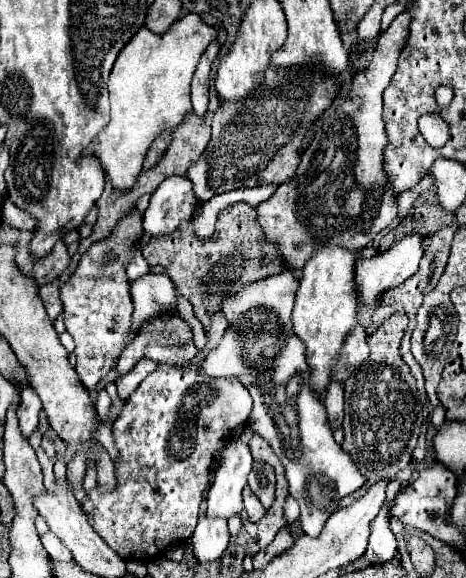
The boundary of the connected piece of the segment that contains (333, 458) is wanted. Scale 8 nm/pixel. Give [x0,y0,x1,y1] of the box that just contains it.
[198,272,366,538]

